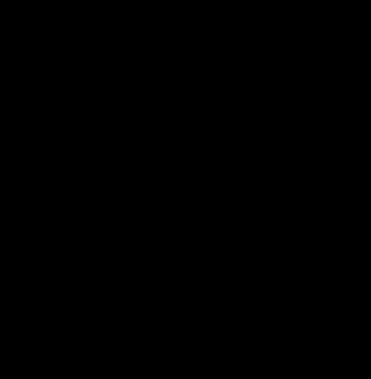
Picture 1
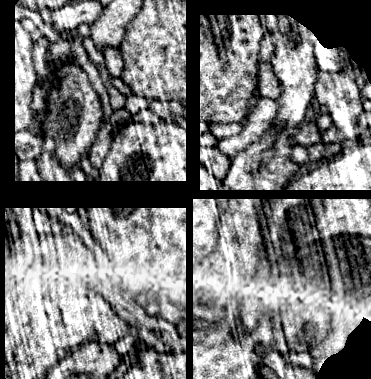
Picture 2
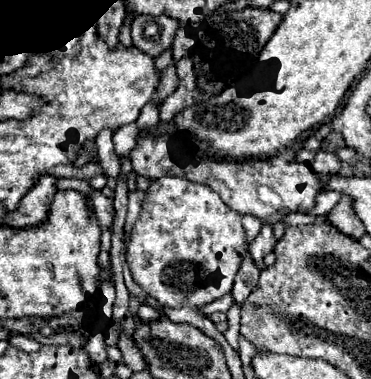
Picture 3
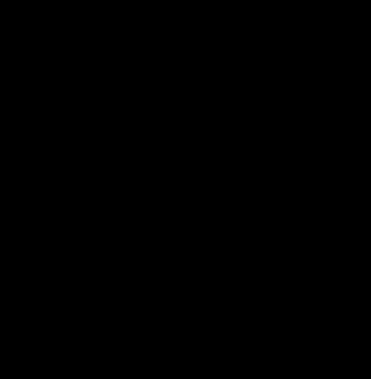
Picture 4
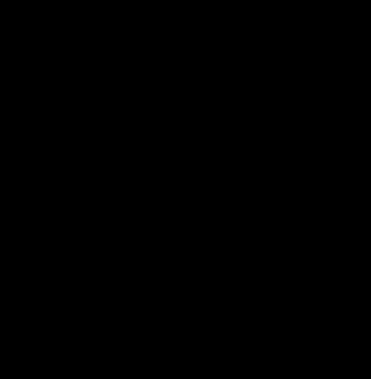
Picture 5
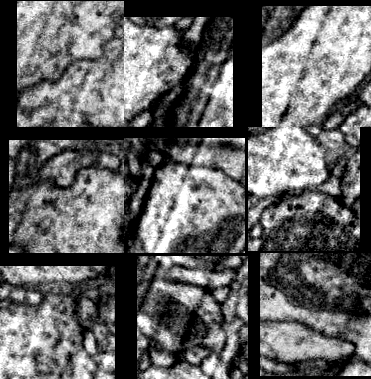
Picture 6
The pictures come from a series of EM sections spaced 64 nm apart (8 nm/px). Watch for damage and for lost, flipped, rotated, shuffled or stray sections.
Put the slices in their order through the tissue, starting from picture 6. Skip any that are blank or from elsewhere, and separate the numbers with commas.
6, 3, 2

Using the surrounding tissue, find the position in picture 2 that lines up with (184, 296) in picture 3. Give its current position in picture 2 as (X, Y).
(121, 156)

